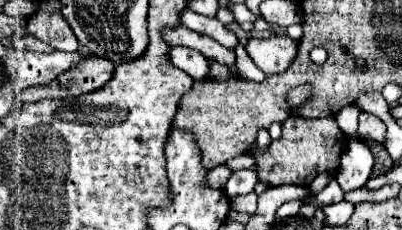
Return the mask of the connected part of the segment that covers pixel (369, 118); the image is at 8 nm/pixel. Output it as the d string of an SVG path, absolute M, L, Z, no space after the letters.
M361 113L359 115L359 129L355 135L351 135L351 139L383 141L383 137L385 137L385 123L371 113Z

